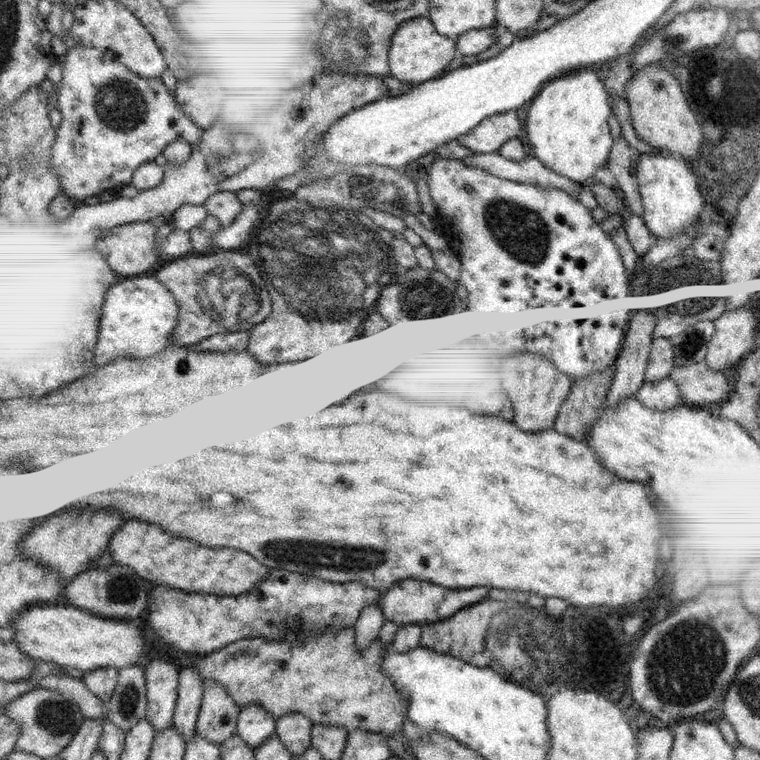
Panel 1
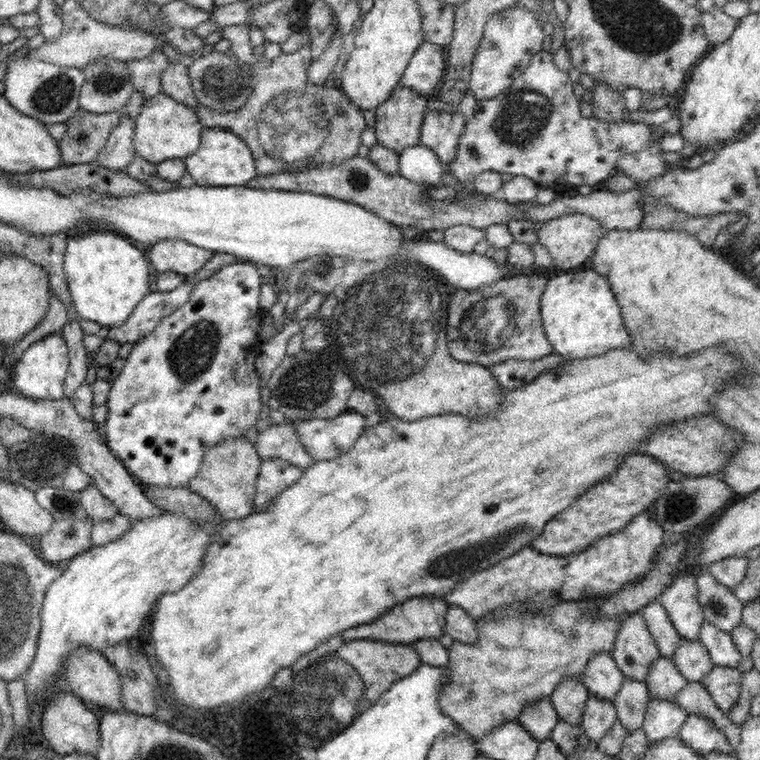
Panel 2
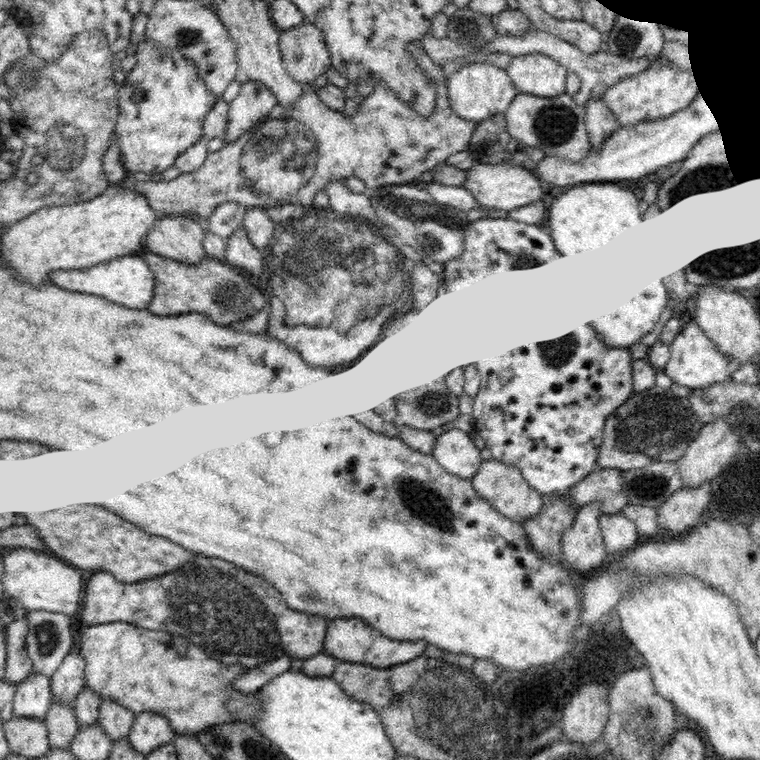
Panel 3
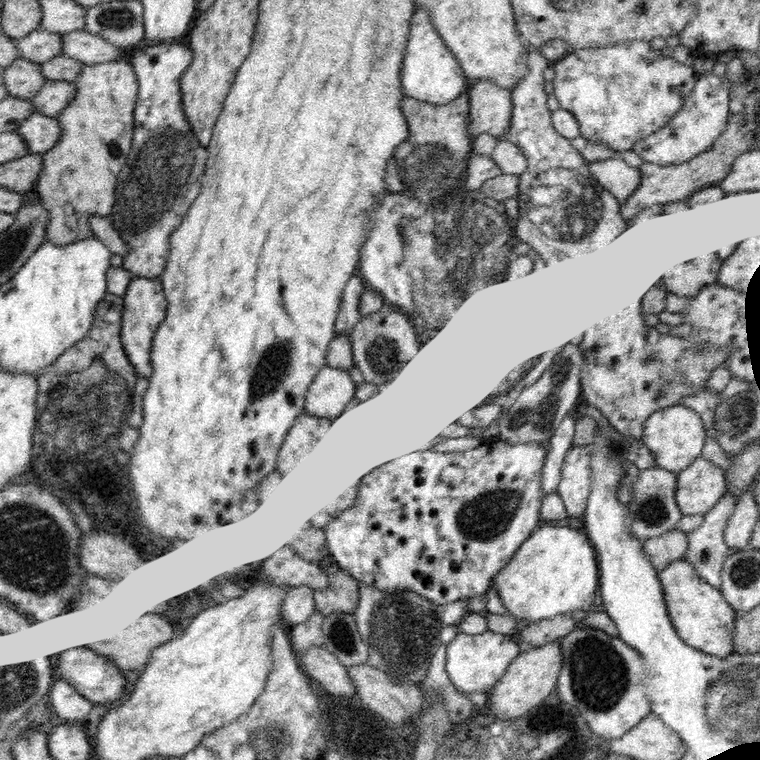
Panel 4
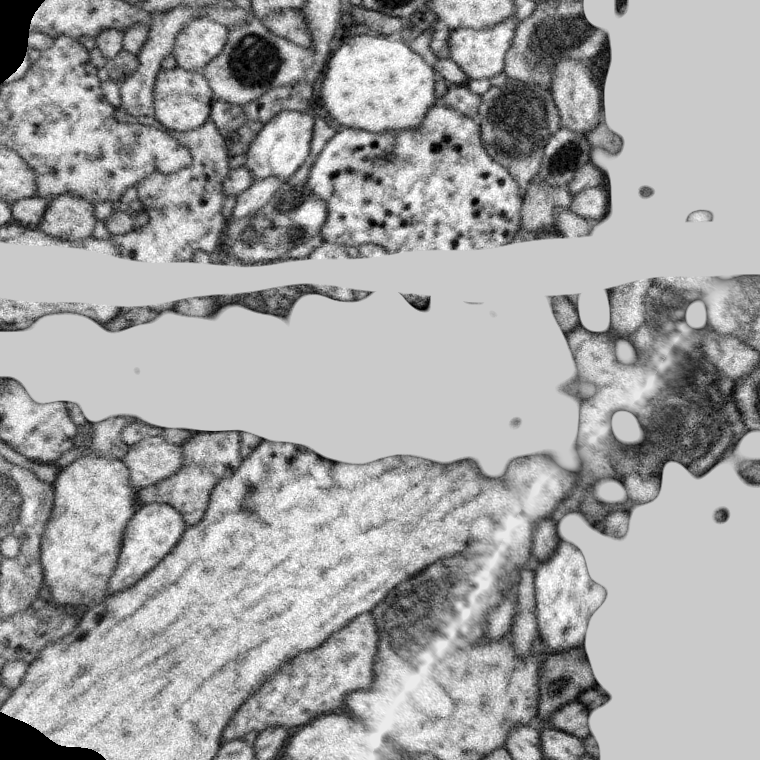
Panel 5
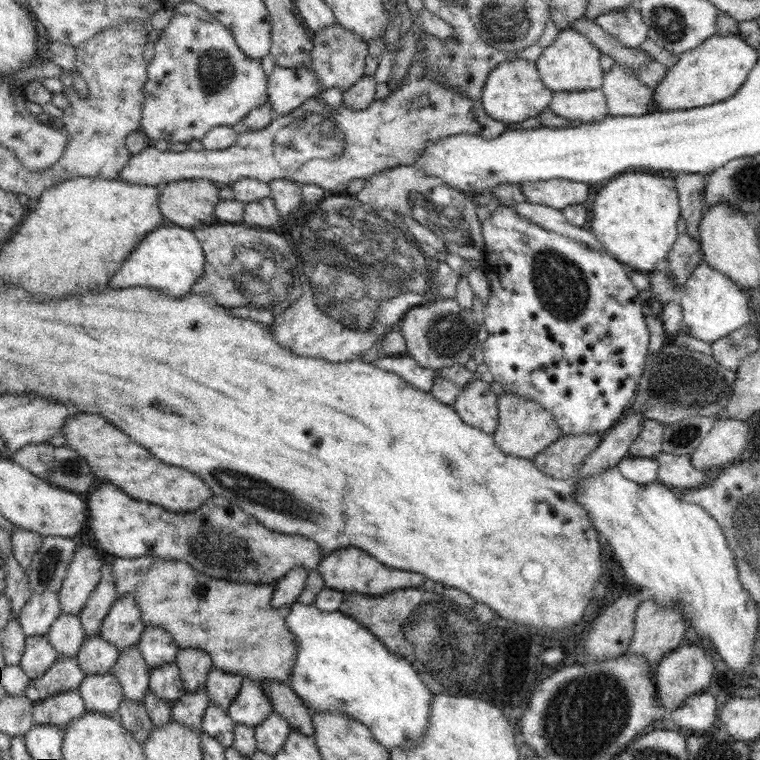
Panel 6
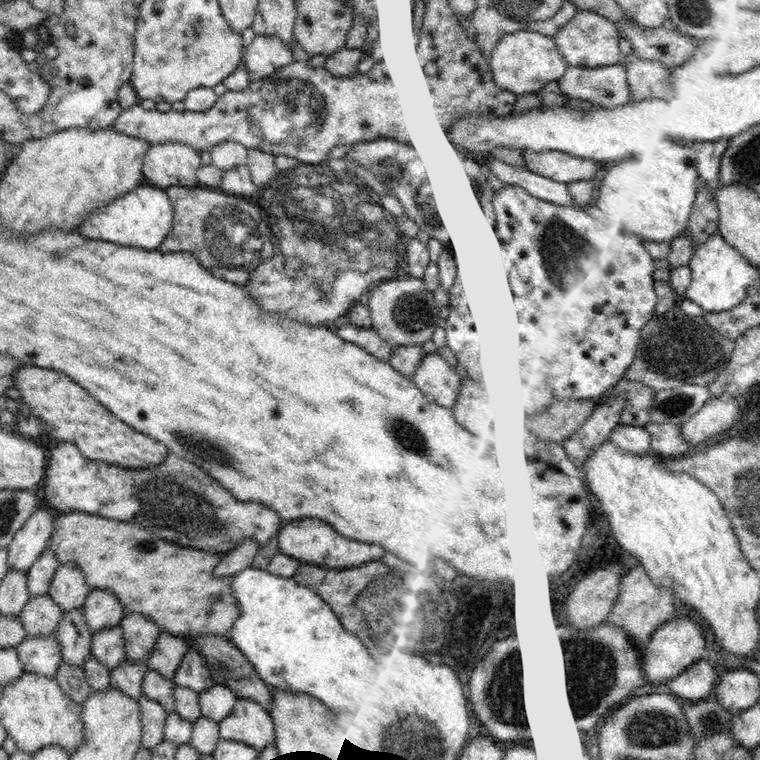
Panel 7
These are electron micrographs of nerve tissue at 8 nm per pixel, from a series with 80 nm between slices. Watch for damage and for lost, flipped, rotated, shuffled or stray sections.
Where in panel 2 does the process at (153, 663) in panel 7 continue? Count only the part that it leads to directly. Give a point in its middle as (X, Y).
(536, 719)

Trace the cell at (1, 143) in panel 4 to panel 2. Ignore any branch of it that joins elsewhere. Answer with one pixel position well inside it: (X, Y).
(597, 716)

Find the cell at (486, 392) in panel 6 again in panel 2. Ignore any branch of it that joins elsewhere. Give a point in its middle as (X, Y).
(276, 476)

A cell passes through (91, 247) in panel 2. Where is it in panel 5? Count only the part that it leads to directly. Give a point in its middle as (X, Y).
(374, 84)

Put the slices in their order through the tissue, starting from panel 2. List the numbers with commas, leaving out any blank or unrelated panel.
2, 1, 6, 7, 4, 3, 5

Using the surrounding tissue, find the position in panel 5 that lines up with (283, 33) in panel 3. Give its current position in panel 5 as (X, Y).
(40, 228)

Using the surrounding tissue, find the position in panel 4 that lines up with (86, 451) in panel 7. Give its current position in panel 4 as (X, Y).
(192, 73)

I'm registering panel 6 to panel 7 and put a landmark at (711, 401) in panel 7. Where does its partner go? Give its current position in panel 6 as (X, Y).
(713, 432)

